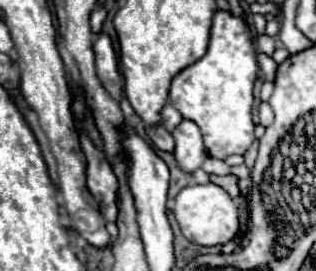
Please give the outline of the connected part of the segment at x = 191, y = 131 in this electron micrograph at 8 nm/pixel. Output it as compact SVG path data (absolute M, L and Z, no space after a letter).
M182 120L172 130L172 136L176 140L174 158L178 160L180 168L184 172L194 172L196 168L200 168L208 154L206 154L202 134L200 134L198 126L192 120Z

